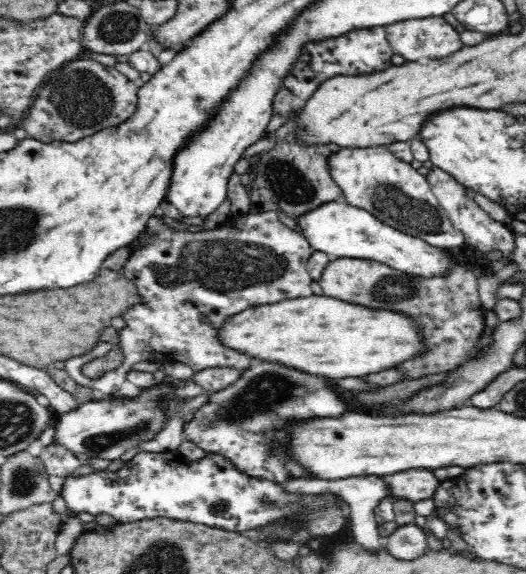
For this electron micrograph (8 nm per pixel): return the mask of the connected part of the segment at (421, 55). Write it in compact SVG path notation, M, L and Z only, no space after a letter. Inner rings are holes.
M444 18L402 20L386 26L386 36L394 54L404 56L410 62L426 64L426 60L440 60L458 52L464 44L458 32L444 22Z

